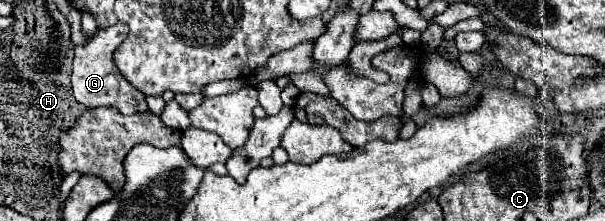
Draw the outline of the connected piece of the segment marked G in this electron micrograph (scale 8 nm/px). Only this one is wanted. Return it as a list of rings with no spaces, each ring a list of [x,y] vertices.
[[[118,22],[110,28],[98,30],[88,44],[74,48],[72,94],[80,104],[84,104],[88,108],[114,106],[114,108],[118,108],[120,114],[136,114],[136,112],[146,110],[146,96],[142,92],[134,90],[134,86],[130,86],[130,82],[126,82],[126,78],[122,78],[122,74],[118,72],[116,62],[114,62],[114,48],[118,48],[124,42],[126,34],[128,34],[128,26]]]

